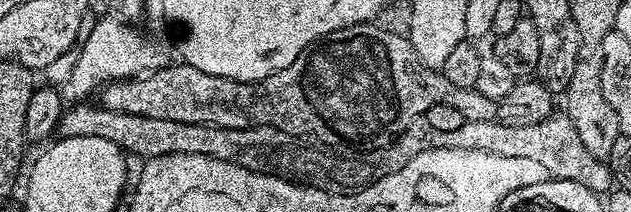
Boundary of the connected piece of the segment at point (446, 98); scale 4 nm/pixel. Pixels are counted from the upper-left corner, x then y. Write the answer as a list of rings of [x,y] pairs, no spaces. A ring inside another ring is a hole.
[[[360,22],[357,26],[348,26],[331,32],[329,37],[318,41],[298,57],[301,62],[299,68],[303,66],[305,70],[341,70],[341,74],[325,74],[325,72],[305,74],[309,76],[311,86],[313,84],[327,86],[325,110],[317,110],[317,104],[285,102],[285,100],[293,100],[293,96],[285,96],[283,88],[279,88],[279,96],[275,94],[273,86],[267,90],[267,86],[271,84],[269,81],[267,84],[263,84],[263,80],[240,82],[223,76],[211,76],[188,64],[166,65],[140,78],[124,78],[122,82],[104,83],[100,87],[99,95],[101,94],[102,104],[109,110],[101,106],[85,106],[89,104],[77,104],[81,106],[73,107],[70,105],[58,120],[56,137],[99,136],[103,140],[111,140],[111,144],[118,146],[126,155],[138,154],[141,160],[168,154],[211,156],[215,160],[239,164],[251,172],[270,174],[299,186],[311,186],[316,190],[320,187],[329,187],[334,193],[336,190],[359,186],[365,181],[386,178],[387,175],[394,174],[409,164],[419,152],[435,148],[491,152],[491,156],[520,156],[524,162],[538,162],[546,175],[578,182],[598,192],[608,191],[614,185],[613,174],[609,171],[608,165],[602,159],[591,156],[587,148],[583,148],[583,140],[579,140],[579,132],[575,132],[575,124],[571,122],[568,114],[564,112],[553,114],[555,96],[541,81],[518,81],[511,88],[511,92],[507,92],[507,96],[499,100],[491,100],[475,88],[468,90],[451,84],[451,80],[447,80],[447,76],[442,74],[440,69],[425,66],[419,60],[415,48],[404,33],[396,34],[393,30],[384,30],[377,25],[373,22]],[[437,104],[463,112],[466,120],[463,128],[442,132],[429,126],[429,122],[419,126],[417,120]],[[289,134],[294,134],[297,138],[310,134],[312,138],[300,142]]]

